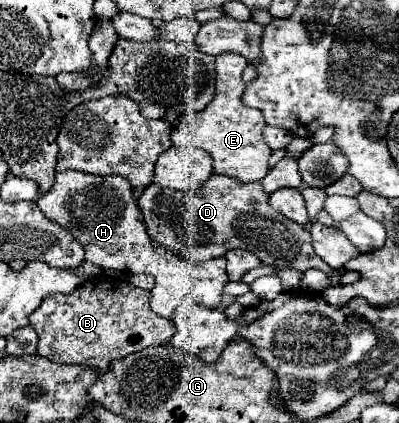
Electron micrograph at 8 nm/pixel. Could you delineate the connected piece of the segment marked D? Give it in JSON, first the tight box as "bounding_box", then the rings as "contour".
{"bounding_box":[138,173,332,275],"contour":[[[212,173],[210,179],[192,193],[162,189],[152,183],[142,191],[138,205],[144,213],[152,241],[186,259],[208,261],[214,257],[224,257],[230,249],[246,249],[264,265],[278,269],[290,267],[300,273],[320,269],[326,275],[332,275],[332,269],[314,253],[310,231],[274,211],[268,203],[268,193],[258,181],[240,183],[232,177]]]}

